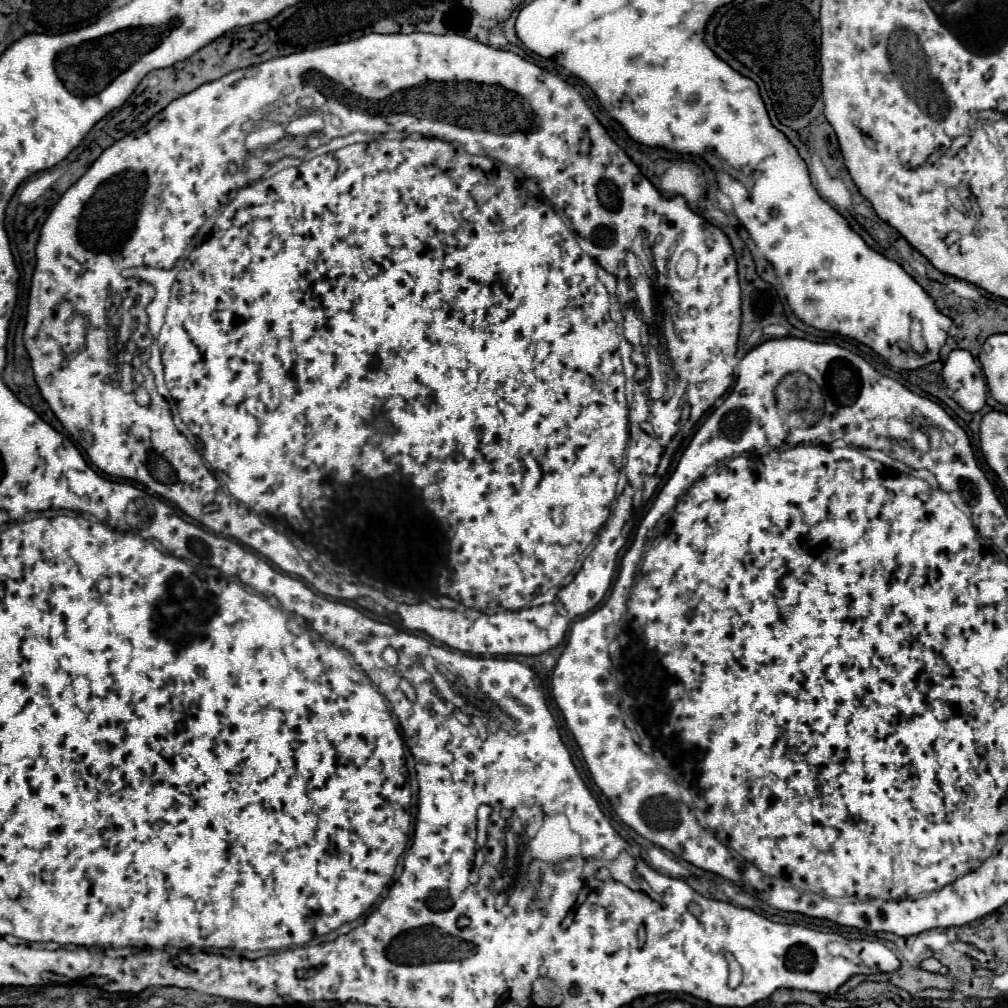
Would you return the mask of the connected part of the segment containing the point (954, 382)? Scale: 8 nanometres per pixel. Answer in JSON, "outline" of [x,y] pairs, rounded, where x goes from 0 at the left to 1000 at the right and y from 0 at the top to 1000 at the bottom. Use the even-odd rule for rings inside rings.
{"outline":[[[945,347],[936,363],[936,377],[939,391],[957,407],[971,409],[977,403],[979,381],[973,363],[967,359],[963,349]]]}

